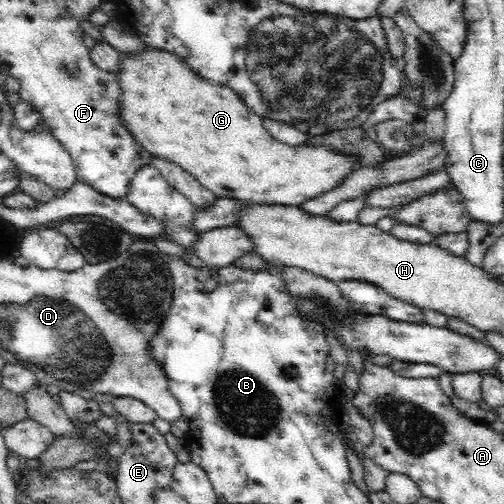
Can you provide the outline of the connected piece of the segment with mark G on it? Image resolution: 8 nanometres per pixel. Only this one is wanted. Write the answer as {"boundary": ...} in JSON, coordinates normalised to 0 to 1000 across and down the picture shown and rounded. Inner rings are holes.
{"boundary":[[[292,93],[282,107],[274,111],[242,111],[242,123],[238,123],[238,135],[234,135],[234,145],[238,145],[238,171],[244,179],[244,214],[242,218],[242,240],[250,244],[258,264],[270,272],[270,280],[278,280],[278,286],[286,288],[300,308],[313,308],[317,313],[329,317],[341,317],[349,325],[357,327],[367,339],[381,345],[381,349],[393,355],[393,361],[423,381],[429,393],[464,393],[466,397],[476,397],[480,401],[502,401],[508,405],[526,407],[563,407],[563,409],[599,409],[603,401],[611,397],[623,397],[639,385],[651,383],[651,377],[663,377],[663,373],[675,373],[690,349],[698,349],[698,341],[706,341],[708,335],[720,333],[718,315],[706,312],[706,308],[690,308],[690,304],[675,304],[675,300],[661,300],[645,290],[611,290],[607,286],[595,290],[571,288],[571,284],[562,284],[544,274],[532,258],[524,258],[520,242],[516,242],[516,228],[500,222],[480,198],[476,190],[456,179],[450,171],[440,171],[437,165],[421,165],[397,149],[391,149],[363,119],[343,111],[333,103],[323,103],[323,99],[306,99],[304,95]]]}

